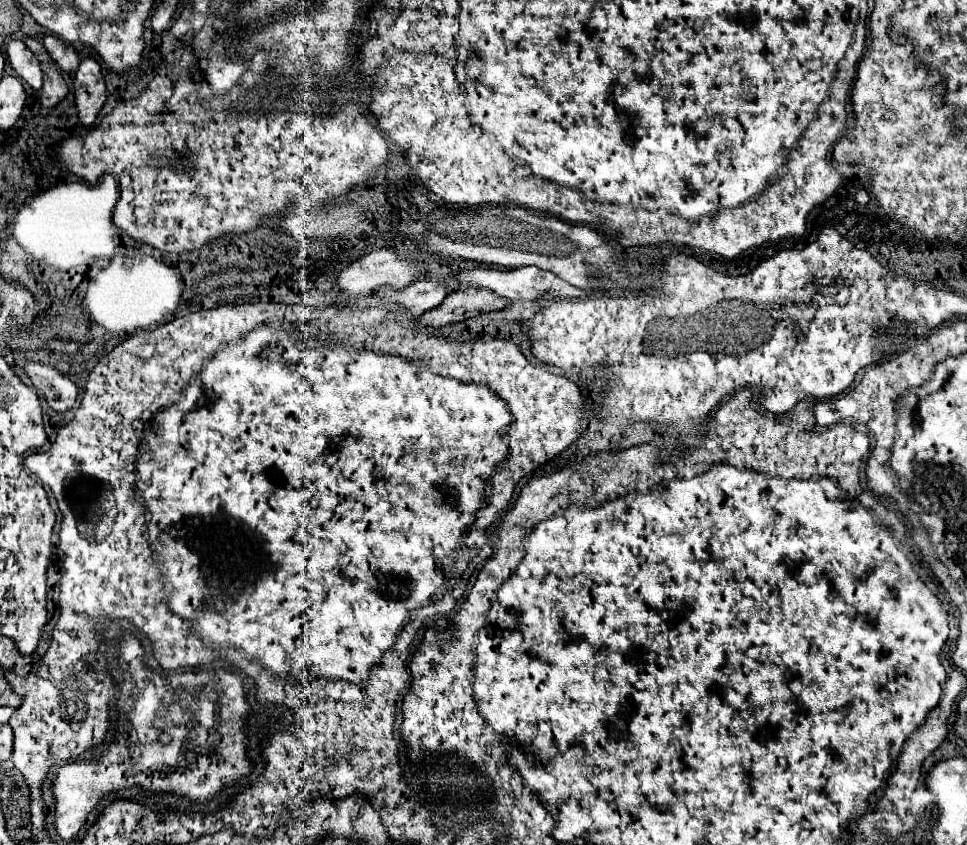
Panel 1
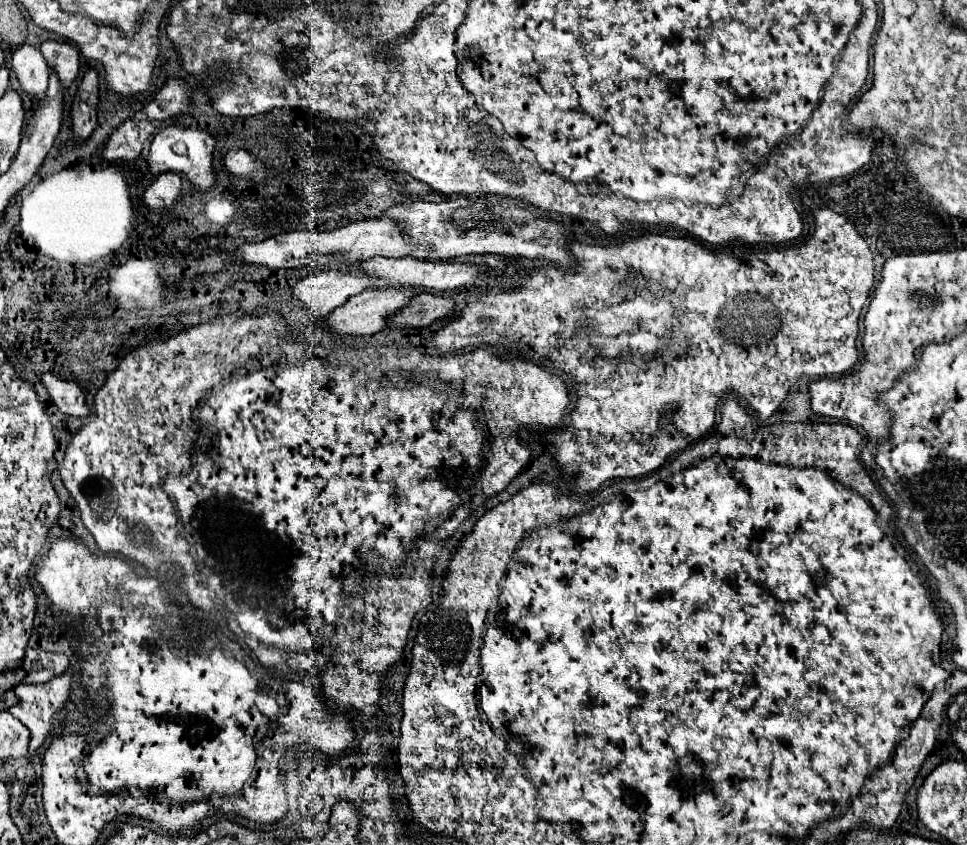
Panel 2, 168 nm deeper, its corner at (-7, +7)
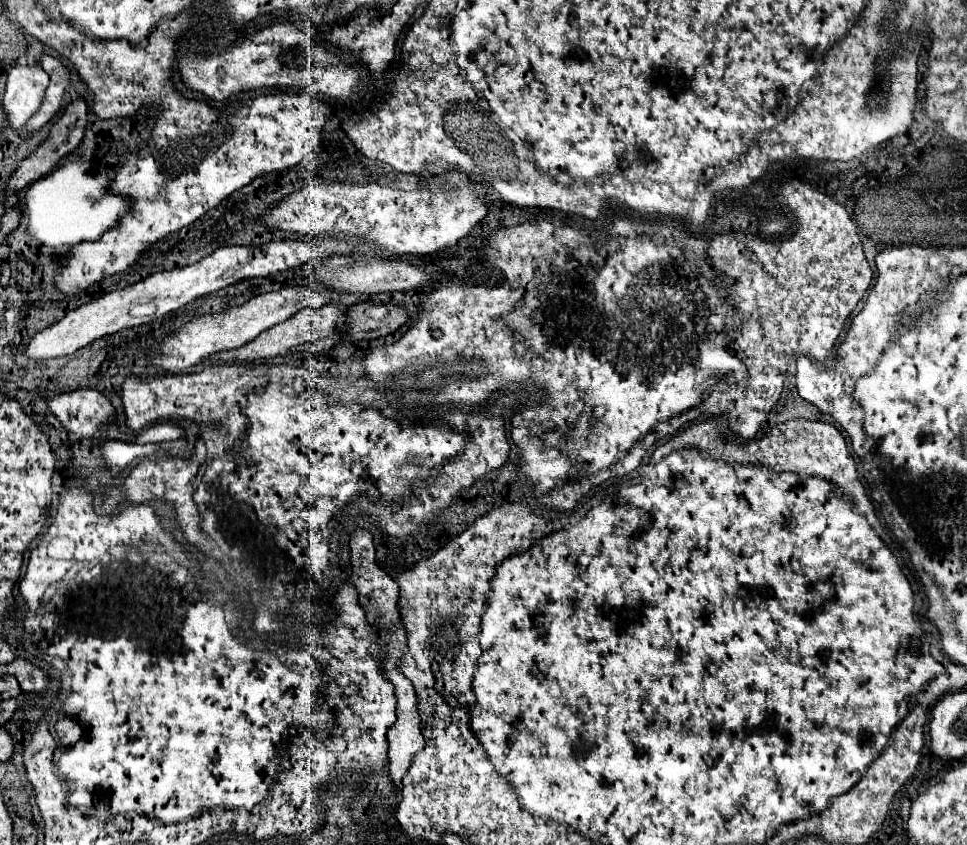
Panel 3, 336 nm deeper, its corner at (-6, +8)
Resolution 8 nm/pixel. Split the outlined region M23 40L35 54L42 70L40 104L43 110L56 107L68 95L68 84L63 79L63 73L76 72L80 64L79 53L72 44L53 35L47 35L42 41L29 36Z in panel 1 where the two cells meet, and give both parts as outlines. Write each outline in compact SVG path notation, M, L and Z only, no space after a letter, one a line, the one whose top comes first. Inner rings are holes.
M47 35L42 39L42 42L43 46L47 48L48 54L63 73L76 72L76 69L79 68L80 59L79 53L75 51L72 44L53 35Z
M24 37L25 45L35 54L42 70L42 88L40 104L43 110L56 107L59 101L68 95L68 84L63 79L63 72L48 54L43 42L33 37Z

